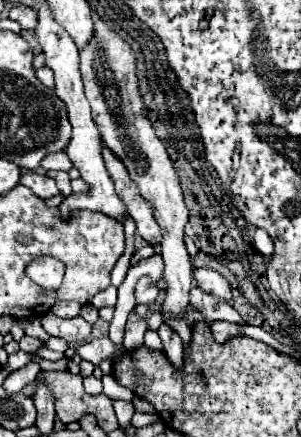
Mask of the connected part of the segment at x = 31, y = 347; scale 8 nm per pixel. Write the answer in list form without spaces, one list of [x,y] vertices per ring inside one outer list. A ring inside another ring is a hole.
[[[24,336],[24,338],[20,340],[20,350],[28,352],[28,354],[38,352],[42,346],[44,346],[44,342],[42,342],[42,340],[38,342],[38,338],[34,338],[34,336]]]

